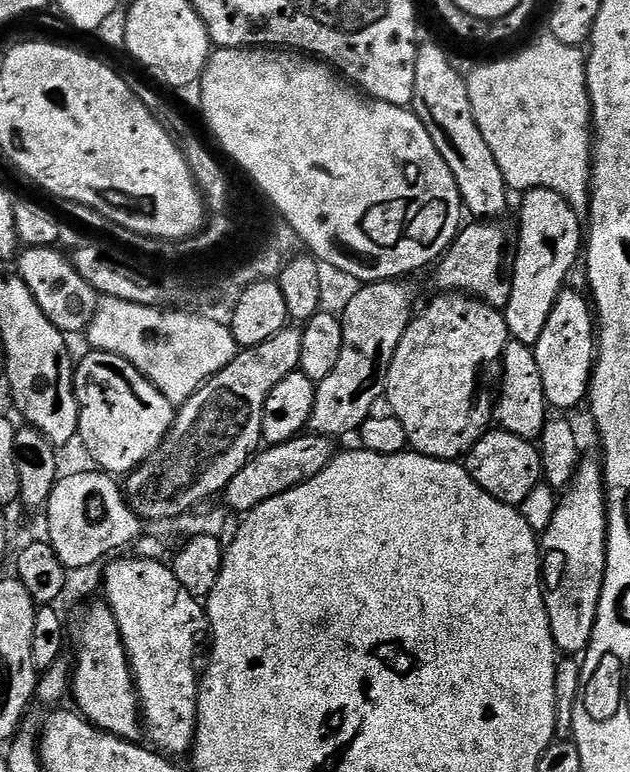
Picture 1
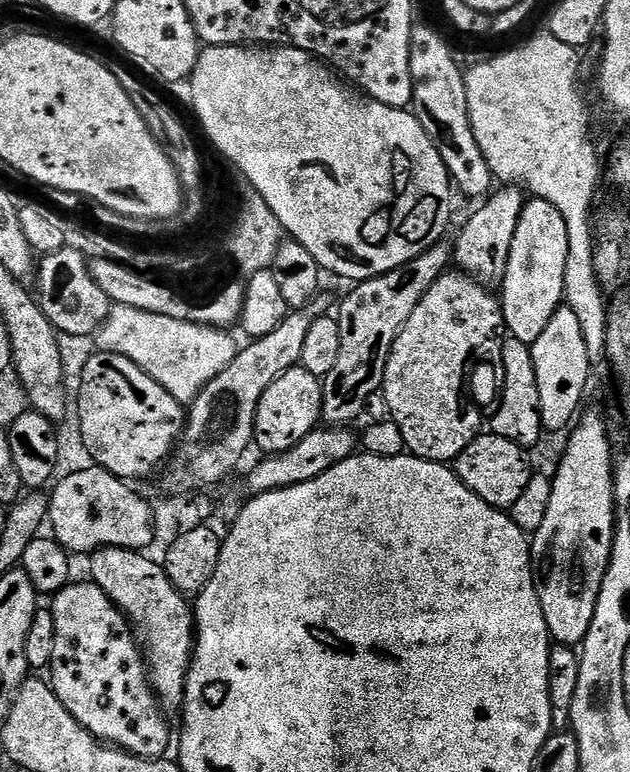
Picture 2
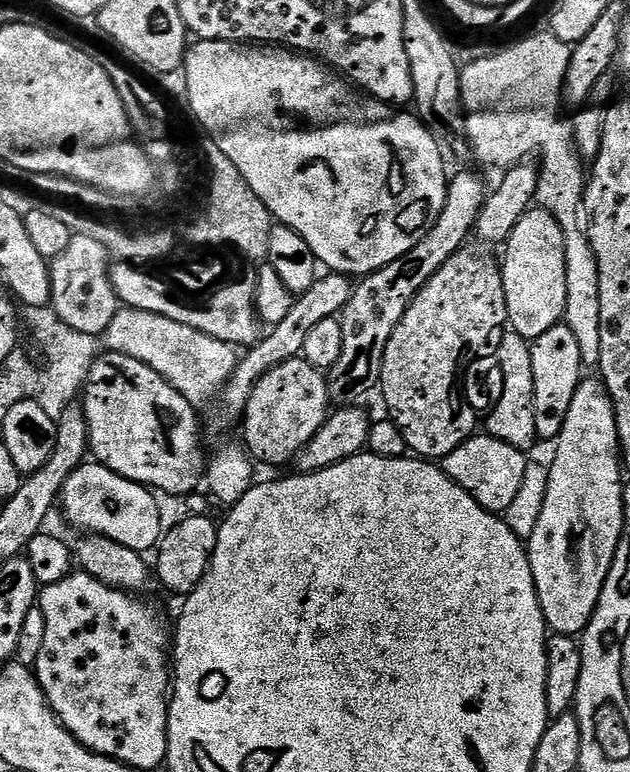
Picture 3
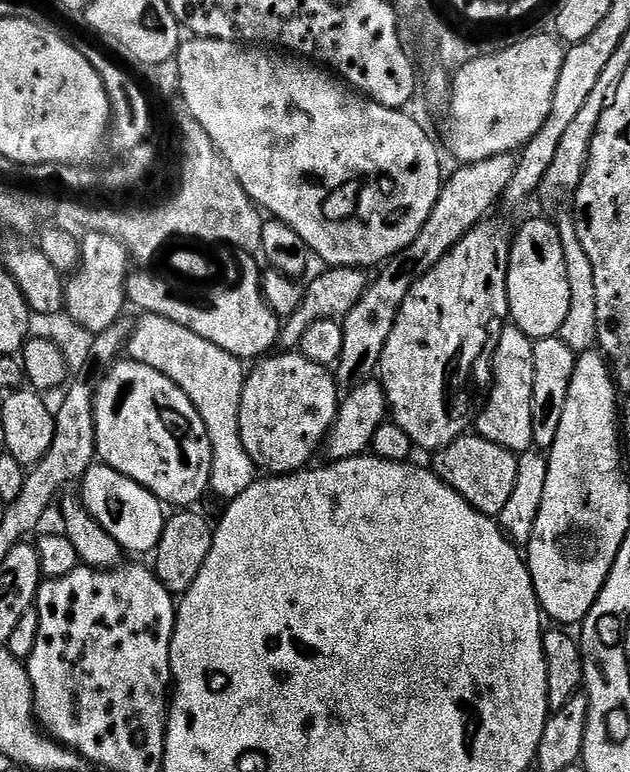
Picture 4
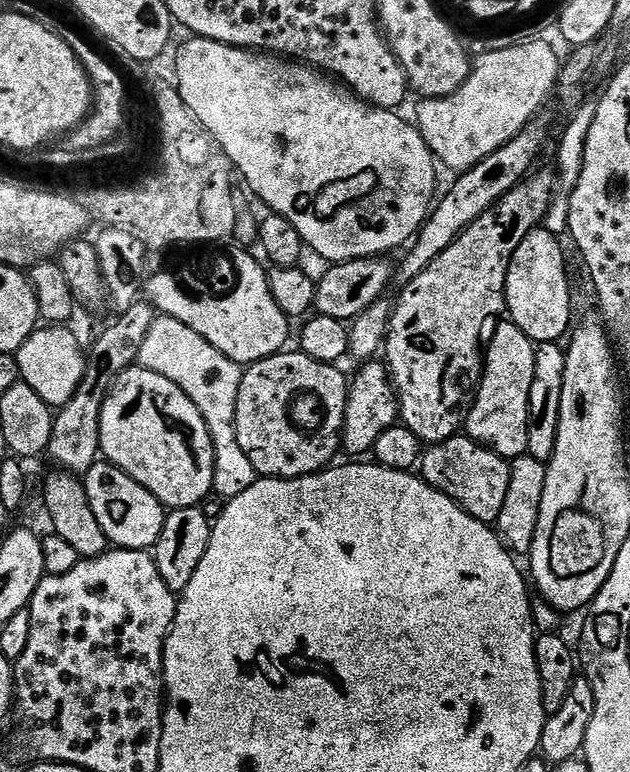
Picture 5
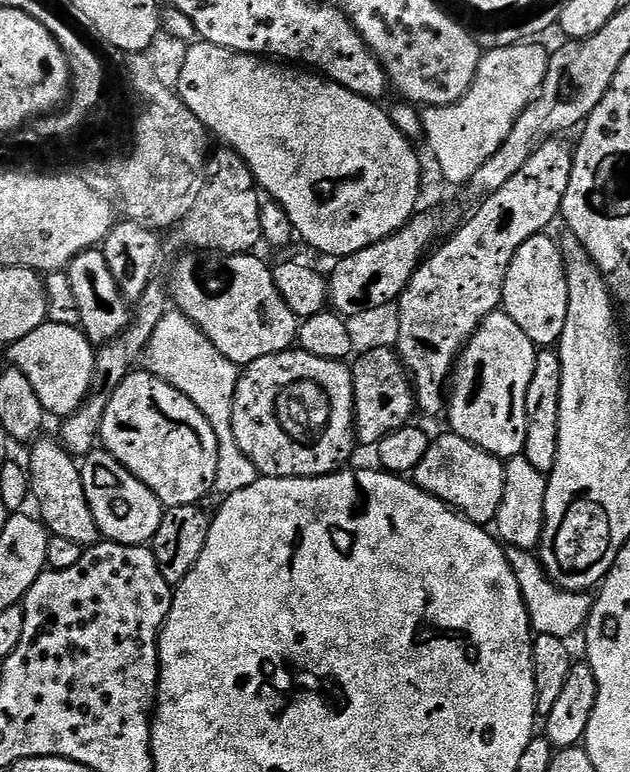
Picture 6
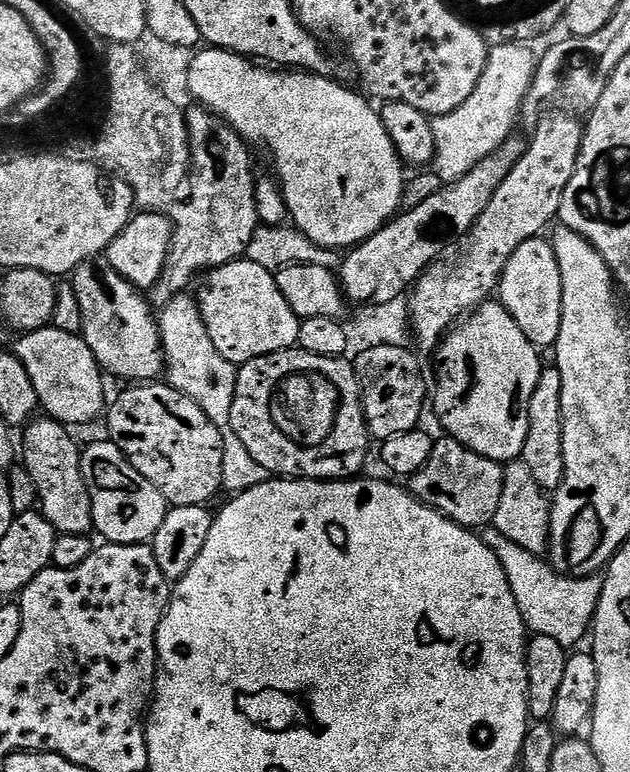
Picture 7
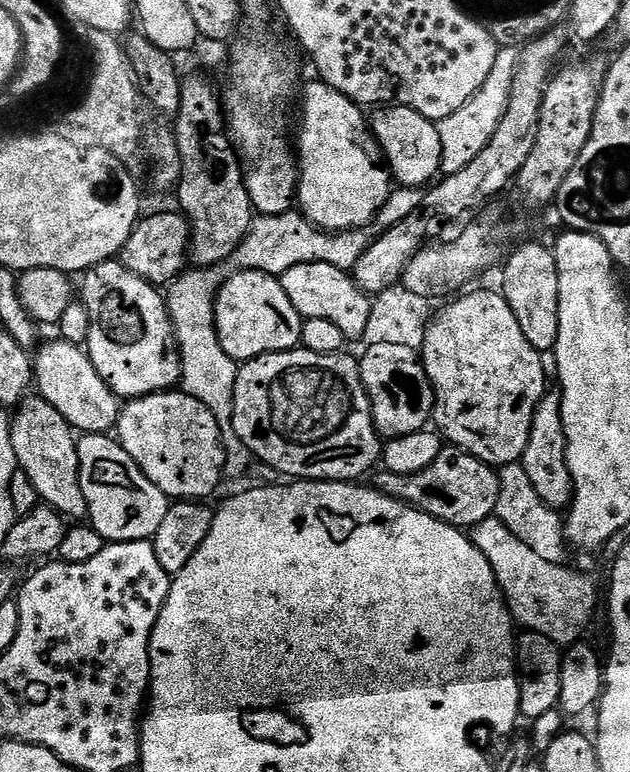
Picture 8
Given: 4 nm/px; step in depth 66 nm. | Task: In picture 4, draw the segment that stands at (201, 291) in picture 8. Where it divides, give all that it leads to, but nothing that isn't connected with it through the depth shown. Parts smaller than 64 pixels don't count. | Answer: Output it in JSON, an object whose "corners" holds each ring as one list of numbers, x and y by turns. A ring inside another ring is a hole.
{"corners":[[144,314,135,321,132,337,128,339,127,355,142,362,158,374,166,374,174,386,178,386,194,402,194,410,202,418,208,431,212,447,212,469,210,470,211,495,221,496,224,502,238,499,258,479,256,463,246,454,240,433,240,403,246,379,245,365,234,354,226,354,222,346,206,342,202,334,194,334,170,318]]}

